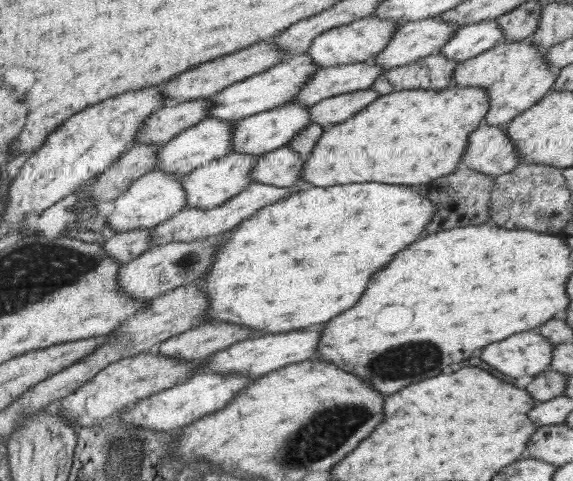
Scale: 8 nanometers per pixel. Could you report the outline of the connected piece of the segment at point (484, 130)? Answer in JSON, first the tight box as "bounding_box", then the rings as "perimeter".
{"bounding_box":[459,124,521,176],"perimeter":[[[479,124],[467,135],[459,164],[487,176],[499,176],[521,162],[502,126]]]}

